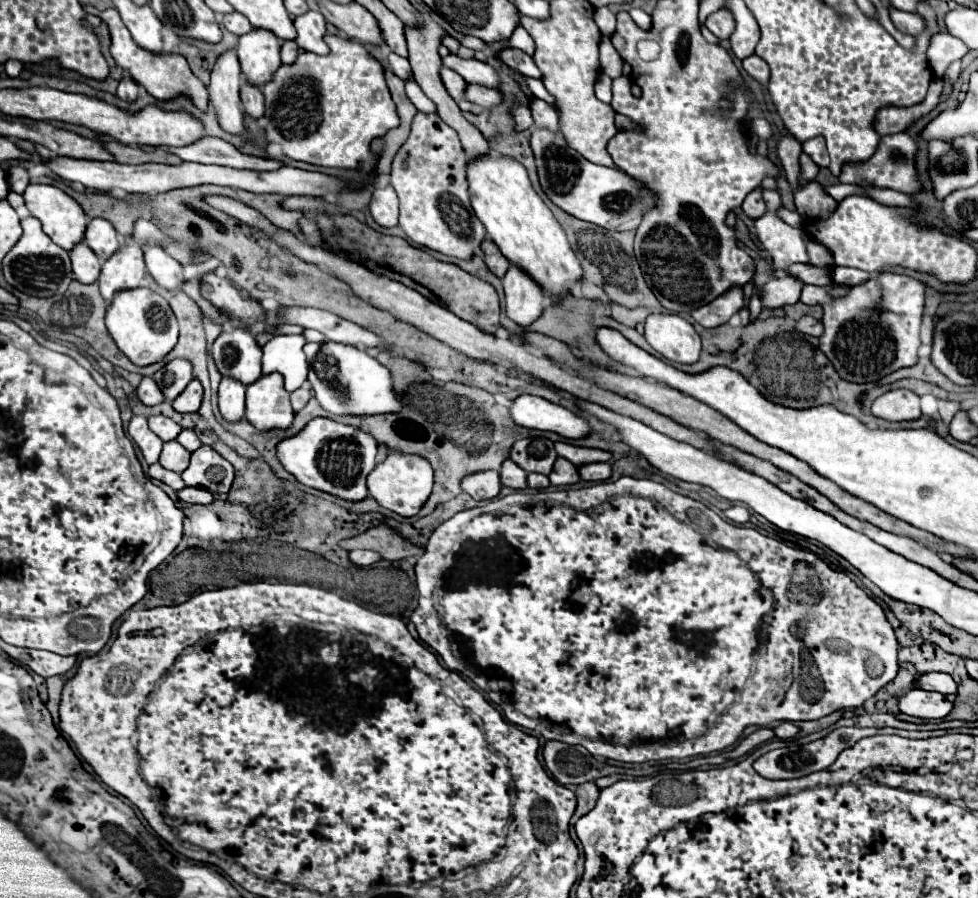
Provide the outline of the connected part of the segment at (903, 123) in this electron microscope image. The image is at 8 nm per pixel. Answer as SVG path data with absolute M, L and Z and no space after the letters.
M933 78L929 90L927 90L927 98L915 106L909 108L899 108L899 106L885 106L883 110L877 110L873 128L879 136L887 136L887 134L895 134L895 132L903 132L913 120L921 118L923 114L931 112L935 108L935 104L939 102L939 94L943 90L943 82L939 78Z

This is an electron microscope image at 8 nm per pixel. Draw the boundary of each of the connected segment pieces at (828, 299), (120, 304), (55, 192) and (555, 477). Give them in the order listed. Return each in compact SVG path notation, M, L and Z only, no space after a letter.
M883 272L851 286L841 298L833 298L823 286L815 284L803 282L801 290L801 302L823 306L825 314L821 322L825 332L819 338L819 348L833 362L839 376L849 382L877 382L883 376L917 362L923 300L923 282L893 272Z
M151 288L119 290L119 294L115 294L113 302L107 306L105 324L119 350L137 366L147 366L161 360L177 344L179 336L177 320L171 306Z
M29 184L27 190L23 192L23 198L25 198L25 206L31 212L31 216L41 220L45 234L55 244L59 244L65 250L71 250L73 244L83 240L83 232L87 228L87 220L89 218L83 212L83 208L69 194L65 194L61 188L51 186L51 184Z
M557 458L555 460L555 466L549 474L549 480L553 486L565 486L565 484L575 484L579 482L579 472L577 472L577 466L573 466L571 462L567 462L565 458Z

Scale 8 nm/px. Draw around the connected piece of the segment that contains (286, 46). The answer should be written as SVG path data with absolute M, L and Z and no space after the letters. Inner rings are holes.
M295 40L281 42L281 60L283 62L295 62L295 58L297 58L297 44L295 44Z

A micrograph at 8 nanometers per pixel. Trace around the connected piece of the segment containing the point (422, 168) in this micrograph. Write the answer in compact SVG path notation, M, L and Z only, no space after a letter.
M417 112L411 124L411 134L397 152L391 168L391 184L399 196L399 226L405 230L405 234L419 246L427 246L431 250L461 260L467 260L473 254L477 254L479 244L485 238L483 224L471 212L467 180L465 180L465 164L467 164L467 154L455 130L451 130L451 126L447 126L437 114Z

